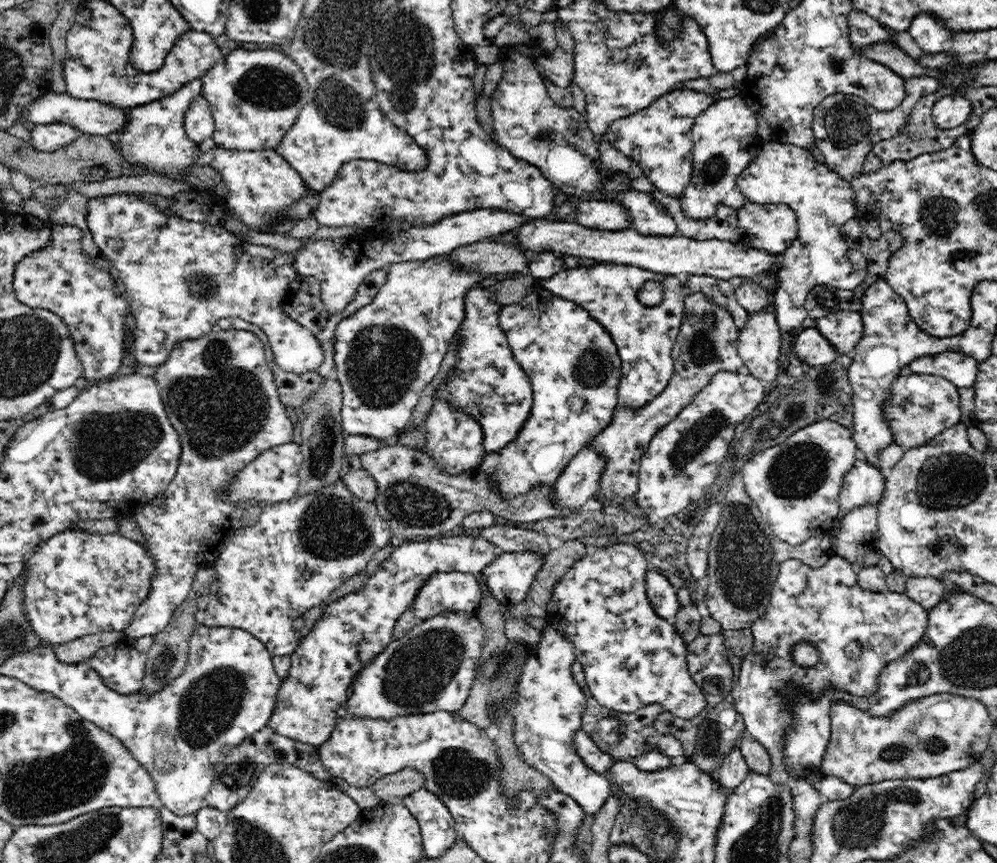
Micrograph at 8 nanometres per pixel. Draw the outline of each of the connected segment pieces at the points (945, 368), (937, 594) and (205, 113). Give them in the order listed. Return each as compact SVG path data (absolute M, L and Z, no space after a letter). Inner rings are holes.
M948 350L932 356L920 357L905 369L911 374L939 375L960 388L970 388L976 382L979 364L972 354Z
M908 577L905 584L905 594L912 599L920 603L923 607L930 610L933 606L936 606L945 592L958 591L959 586L956 586L952 582L945 581L943 578L920 578Z
M200 94L185 112L184 126L193 142L204 142L215 133L215 122L210 103Z

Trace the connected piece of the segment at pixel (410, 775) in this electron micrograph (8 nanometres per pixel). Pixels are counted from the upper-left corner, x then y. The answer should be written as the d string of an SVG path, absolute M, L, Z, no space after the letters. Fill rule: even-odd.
M406 767L400 772L379 778L371 789L381 801L394 801L402 800L405 796L414 793L415 790L425 788L429 784L418 770Z

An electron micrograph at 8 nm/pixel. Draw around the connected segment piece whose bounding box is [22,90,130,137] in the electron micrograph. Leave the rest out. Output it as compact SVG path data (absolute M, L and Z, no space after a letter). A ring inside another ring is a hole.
M48 91L45 95L36 98L36 102L22 112L22 122L33 124L69 124L77 130L77 136L82 134L108 135L124 132L130 124L130 115L123 107L114 107L104 102L77 99L70 97L68 92L64 94Z

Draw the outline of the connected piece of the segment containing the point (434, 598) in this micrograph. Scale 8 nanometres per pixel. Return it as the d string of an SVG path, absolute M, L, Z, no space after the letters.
M456 571L438 573L424 584L410 609L422 621L442 613L460 611L468 617L476 617L482 588L477 575Z

